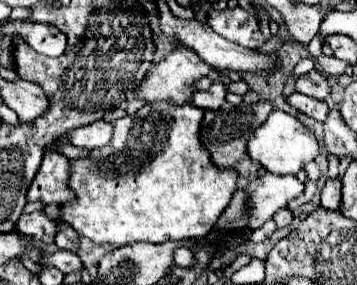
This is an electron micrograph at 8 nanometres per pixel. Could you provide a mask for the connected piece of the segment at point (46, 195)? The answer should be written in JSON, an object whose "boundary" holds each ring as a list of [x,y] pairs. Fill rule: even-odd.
{"boundary":[[[47,149],[41,161],[41,167],[29,187],[29,201],[43,201],[43,203],[67,203],[75,195],[69,185],[71,177],[71,163],[65,155]]]}

